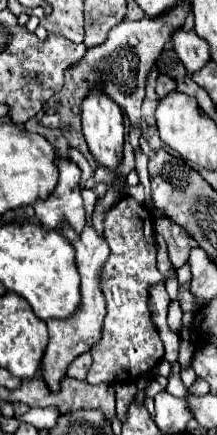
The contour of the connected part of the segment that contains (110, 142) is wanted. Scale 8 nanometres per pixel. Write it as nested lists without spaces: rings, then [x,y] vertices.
[[[91,88],[81,108],[83,136],[99,166],[109,168],[111,172],[123,160],[123,112],[119,106],[107,98],[99,88]]]

